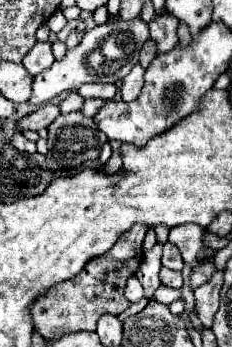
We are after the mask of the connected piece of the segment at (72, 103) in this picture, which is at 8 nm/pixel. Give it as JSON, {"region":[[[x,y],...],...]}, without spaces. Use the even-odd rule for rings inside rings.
{"region":[[[71,91],[69,97],[61,103],[61,113],[71,113],[71,111],[79,111],[83,107],[83,97],[77,91]]]}

